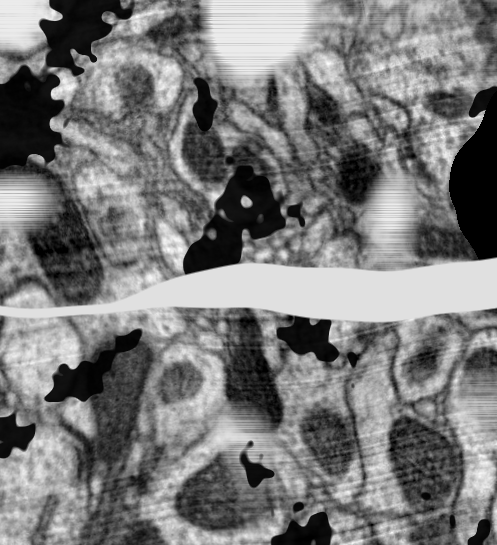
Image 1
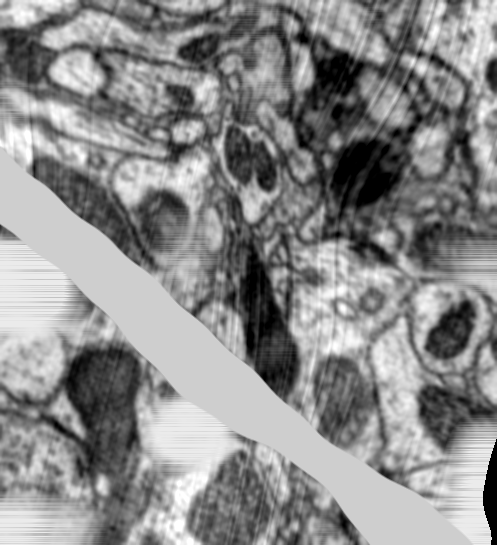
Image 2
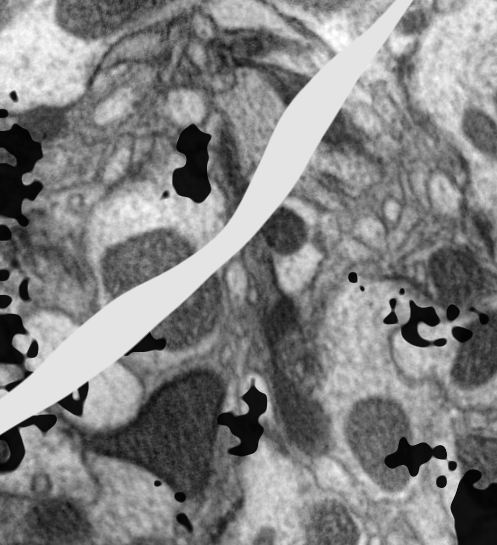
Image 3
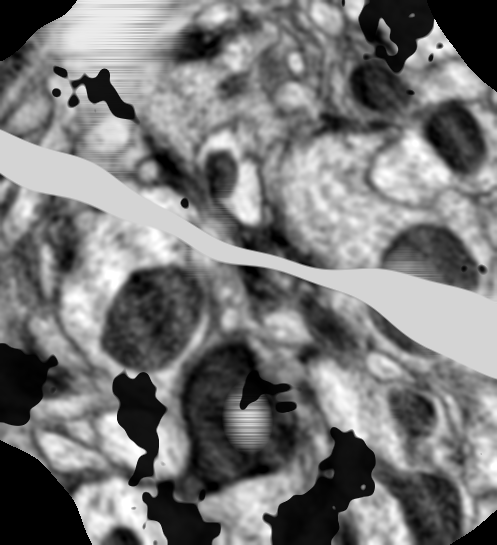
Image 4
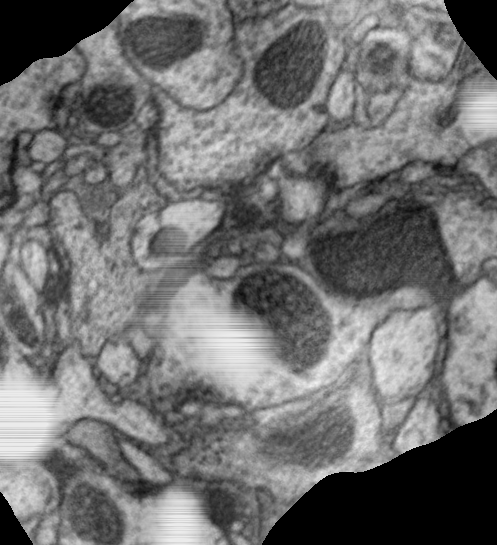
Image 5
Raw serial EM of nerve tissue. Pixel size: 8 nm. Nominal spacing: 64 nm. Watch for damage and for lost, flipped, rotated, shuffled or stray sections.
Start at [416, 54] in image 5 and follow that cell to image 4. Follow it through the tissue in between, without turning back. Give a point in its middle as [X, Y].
[442, 454]

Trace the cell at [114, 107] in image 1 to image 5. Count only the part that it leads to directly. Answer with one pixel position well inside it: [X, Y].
[117, 361]

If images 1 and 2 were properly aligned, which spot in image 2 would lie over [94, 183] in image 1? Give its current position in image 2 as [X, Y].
[144, 183]

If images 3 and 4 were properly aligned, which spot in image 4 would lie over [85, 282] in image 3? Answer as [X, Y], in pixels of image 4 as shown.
[109, 374]

